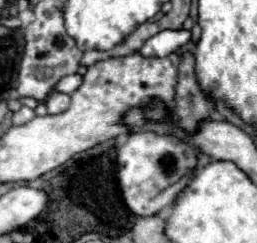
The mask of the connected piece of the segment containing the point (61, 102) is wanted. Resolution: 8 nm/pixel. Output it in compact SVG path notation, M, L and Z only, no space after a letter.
M55 92L47 98L47 110L49 114L59 114L59 112L65 112L67 106L71 104L71 96L69 94L63 94L63 92Z

